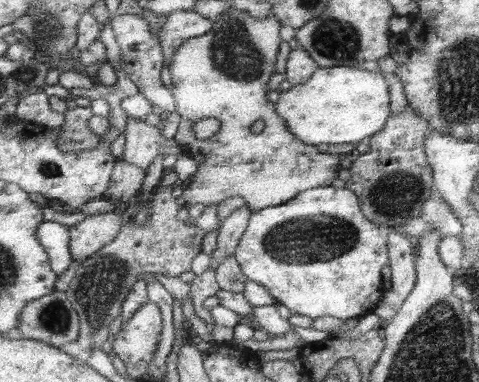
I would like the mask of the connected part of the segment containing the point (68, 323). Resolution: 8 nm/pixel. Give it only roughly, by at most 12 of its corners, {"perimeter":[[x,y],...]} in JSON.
{"perimeter":[[65,291],[23,308],[19,333],[55,347],[80,337]]}

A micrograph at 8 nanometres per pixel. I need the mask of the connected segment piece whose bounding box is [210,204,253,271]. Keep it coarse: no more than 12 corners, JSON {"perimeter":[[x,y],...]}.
{"perimeter":[[244,204],[224,218],[210,254],[216,271],[235,255],[252,213]]}

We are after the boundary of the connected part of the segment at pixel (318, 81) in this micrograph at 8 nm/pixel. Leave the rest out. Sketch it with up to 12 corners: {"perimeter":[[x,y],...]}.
{"perimeter":[[318,68],[275,103],[309,145],[385,129],[383,72]]}

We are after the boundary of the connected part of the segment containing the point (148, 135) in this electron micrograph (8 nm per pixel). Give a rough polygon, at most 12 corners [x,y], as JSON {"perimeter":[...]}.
{"perimeter":[[127,117],[123,160],[145,171],[159,156],[188,154],[159,127]]}

